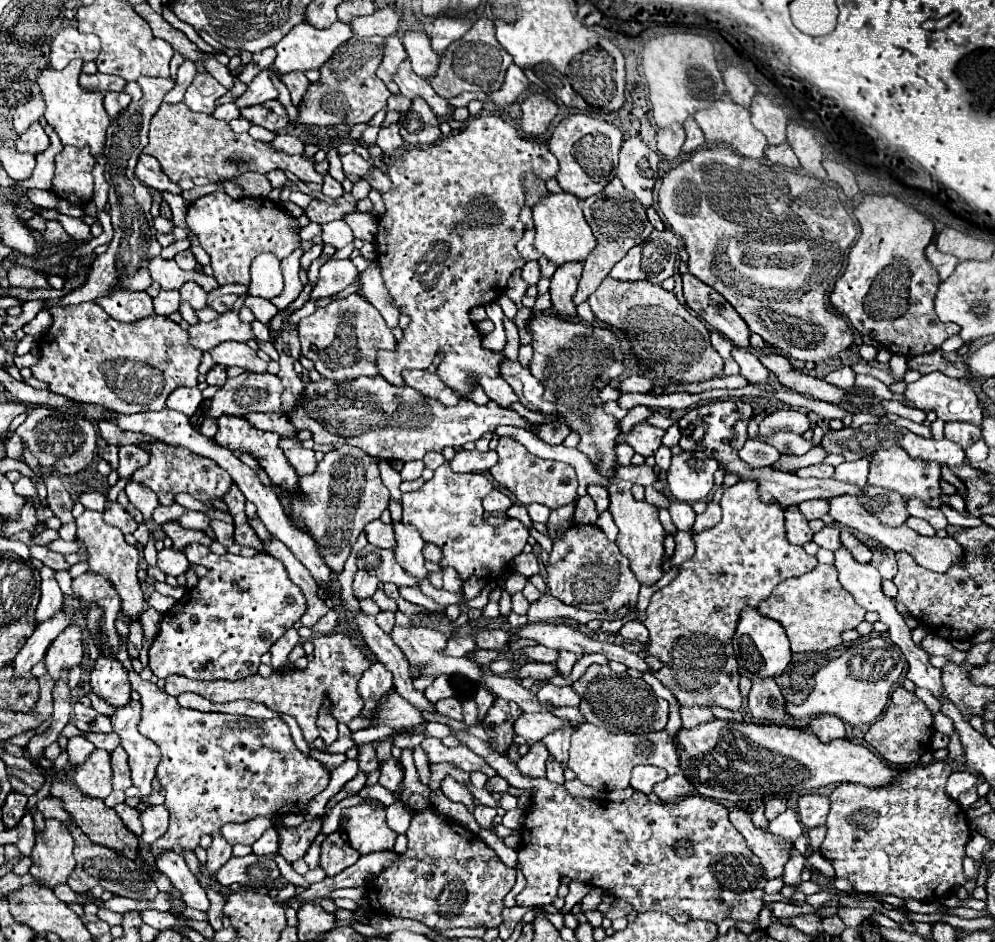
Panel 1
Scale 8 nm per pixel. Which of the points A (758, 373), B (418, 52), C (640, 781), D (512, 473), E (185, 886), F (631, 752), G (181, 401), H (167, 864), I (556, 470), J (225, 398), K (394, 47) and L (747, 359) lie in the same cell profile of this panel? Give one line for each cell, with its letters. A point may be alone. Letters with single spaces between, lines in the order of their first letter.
A L
B
C
D I
E H
F
G
J
K

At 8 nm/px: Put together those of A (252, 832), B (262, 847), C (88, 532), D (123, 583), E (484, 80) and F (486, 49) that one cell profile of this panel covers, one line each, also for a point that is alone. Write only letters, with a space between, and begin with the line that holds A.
A
B
C D
E F

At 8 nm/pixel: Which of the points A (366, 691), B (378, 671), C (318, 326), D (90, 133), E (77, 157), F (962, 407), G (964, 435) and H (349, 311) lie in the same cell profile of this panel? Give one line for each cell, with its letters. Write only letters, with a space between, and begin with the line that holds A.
A B
C H
D
E
F
G

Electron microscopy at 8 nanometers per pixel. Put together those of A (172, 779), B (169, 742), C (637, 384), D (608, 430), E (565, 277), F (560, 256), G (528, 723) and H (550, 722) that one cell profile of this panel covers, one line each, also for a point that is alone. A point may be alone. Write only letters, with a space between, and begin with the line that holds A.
A B
C
D
E
F
G H

